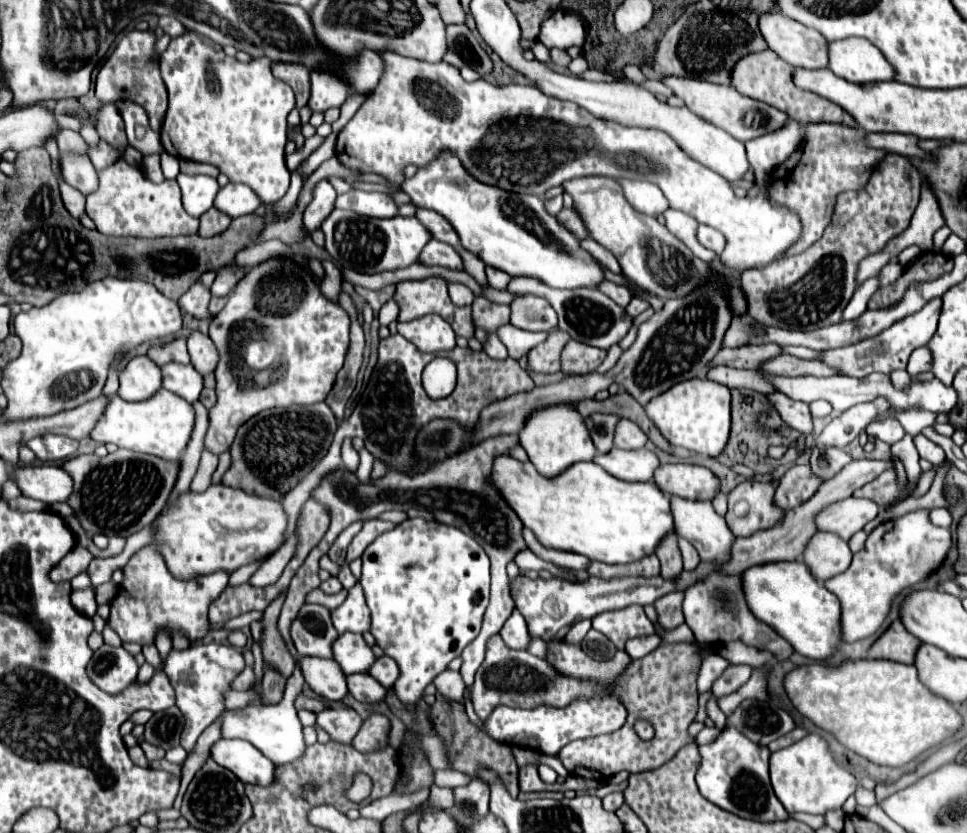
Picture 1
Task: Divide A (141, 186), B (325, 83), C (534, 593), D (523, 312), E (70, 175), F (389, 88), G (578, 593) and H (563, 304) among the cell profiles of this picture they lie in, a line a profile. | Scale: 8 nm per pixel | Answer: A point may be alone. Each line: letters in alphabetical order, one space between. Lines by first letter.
A
B
C G
D
E
F
H

